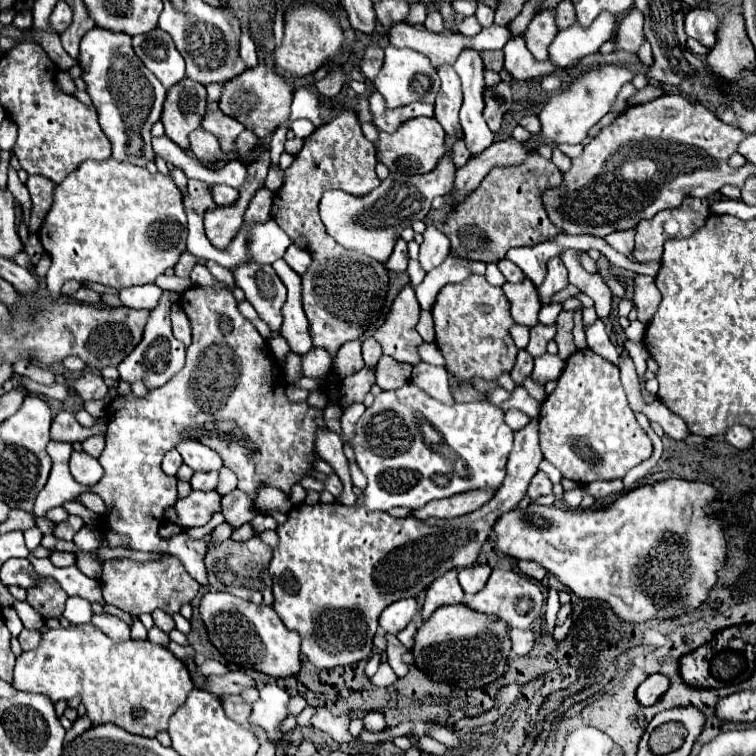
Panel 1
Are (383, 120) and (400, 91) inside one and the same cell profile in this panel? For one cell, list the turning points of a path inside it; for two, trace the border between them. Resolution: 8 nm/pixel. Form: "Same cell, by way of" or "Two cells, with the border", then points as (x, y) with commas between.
Two cells, with the border (377, 91), (381, 94), (381, 97), (384, 97), (386, 108), (389, 109), (409, 106), (414, 102), (425, 102), (434, 105)

